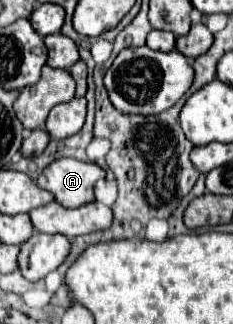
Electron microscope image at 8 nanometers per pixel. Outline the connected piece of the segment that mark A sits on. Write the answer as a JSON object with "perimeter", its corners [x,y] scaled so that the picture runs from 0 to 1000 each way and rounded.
{"perimeter":[[[249,491],[163,546],[163,571],[240,602],[240,620],[292,645],[403,620],[403,571],[455,528],[412,503],[326,491]]]}

